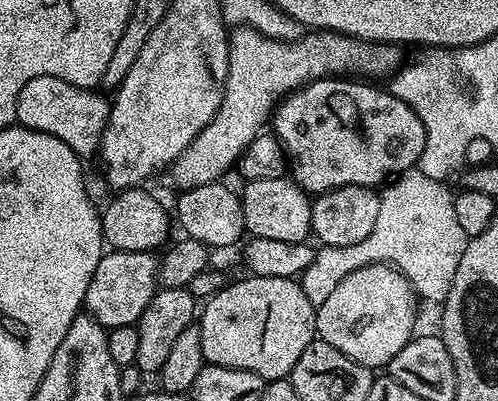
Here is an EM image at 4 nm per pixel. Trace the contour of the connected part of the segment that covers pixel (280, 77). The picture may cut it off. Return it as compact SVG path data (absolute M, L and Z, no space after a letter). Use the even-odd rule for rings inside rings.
M246 27L236 28L230 34L227 42L229 47L227 83L223 91L221 107L213 115L210 123L196 135L193 143L189 143L189 147L185 147L185 151L181 151L181 155L169 166L171 181L176 185L176 190L182 191L202 185L213 185L223 179L230 169L232 172L245 147L249 143L253 143L253 139L258 133L262 133L268 128L275 106L292 89L300 89L302 85L308 85L311 81L319 81L323 77L336 75L362 75L367 79L379 79L375 77L383 76L386 78L388 75L394 74L404 60L404 50L397 45L380 45L374 41L361 41L330 31L311 31L308 34L308 37L300 36L293 41L274 41L261 35L256 29Z

